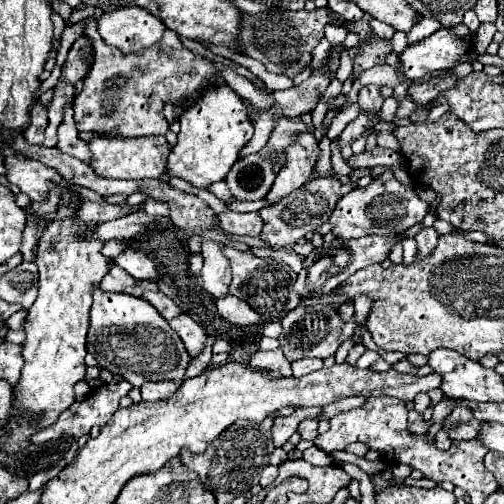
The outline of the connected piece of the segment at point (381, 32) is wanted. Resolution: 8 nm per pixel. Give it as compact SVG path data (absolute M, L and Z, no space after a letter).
M372 18L369 20L370 27L372 30L376 33L376 35L380 36L381 38L384 38L385 40L391 41L394 33L396 32L392 27L379 22L375 18Z

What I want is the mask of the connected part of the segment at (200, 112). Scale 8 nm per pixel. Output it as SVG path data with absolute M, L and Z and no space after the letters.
M226 84L216 86L214 90L206 90L200 100L196 100L190 108L186 108L180 114L178 122L178 144L168 156L166 170L172 176L184 178L186 182L198 188L206 188L216 180L224 180L232 164L238 160L238 152L252 138L254 132L248 106Z

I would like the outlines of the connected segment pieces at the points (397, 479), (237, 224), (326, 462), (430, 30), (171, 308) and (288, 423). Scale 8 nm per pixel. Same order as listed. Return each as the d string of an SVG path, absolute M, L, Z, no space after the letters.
M394 464L392 467L393 471L393 483L394 484L403 484L404 479L409 477L412 470L410 466L405 464Z
M220 212L218 214L220 220L220 228L228 234L236 234L236 236L260 236L262 232L262 218L258 216L258 212L248 212L248 214L240 214L240 212Z
M316 446L306 448L302 458L304 458L306 462L314 464L314 466L330 466L330 464L332 464L332 456L330 456L330 454L326 454L326 452L322 452L322 450L320 450L320 448L316 448Z
M422 18L422 20L410 30L410 34L408 34L408 42L410 42L410 44L420 42L420 40L428 38L430 34L434 34L436 30L440 30L440 28L442 28L442 24L440 24L438 20L434 20L434 18Z
M144 292L142 298L148 300L166 320L172 320L174 316L178 316L178 314L182 312L182 310L178 310L176 304L174 304L168 296L164 296L162 292Z
M296 408L296 412L292 412L286 418L276 416L276 422L274 422L274 428L272 428L274 446L282 446L296 432L296 428L302 420L318 418L320 414L322 414L322 408Z

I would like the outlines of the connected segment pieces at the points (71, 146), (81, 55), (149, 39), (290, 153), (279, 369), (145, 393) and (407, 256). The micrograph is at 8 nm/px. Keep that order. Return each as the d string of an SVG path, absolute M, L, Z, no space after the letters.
M72 102L66 106L64 110L64 118L62 124L58 126L58 144L56 148L60 148L62 152L80 158L82 162L90 162L90 150L88 150L88 142L78 138L78 130L74 124L74 110L72 110Z
M82 36L72 44L68 58L62 66L62 80L76 84L82 76L86 76L86 72L88 72L86 60L90 56L90 50L92 50L92 40L88 36Z
M134 6L98 16L98 34L104 44L116 46L126 54L156 44L164 30L166 26L156 16L150 16L150 12Z
M300 134L298 140L286 150L286 166L280 170L280 174L276 176L274 186L270 188L270 192L264 196L264 200L268 204L276 204L280 202L286 194L290 194L292 190L300 188L302 184L306 184L316 168L316 160L320 156L320 148L318 148L318 140L314 138L314 134Z
M258 350L252 360L250 360L250 368L258 368L258 370L266 370L270 372L270 376L274 378L290 378L292 376L292 368L290 362L284 358L282 350L272 350L272 352L262 352Z
M164 380L164 382L146 382L140 390L142 390L142 400L146 402L156 402L156 400L166 400L170 398L178 386L182 382L172 382L172 380Z
M406 237L402 241L404 266L410 266L414 262L414 254L418 251L417 242L414 237Z

